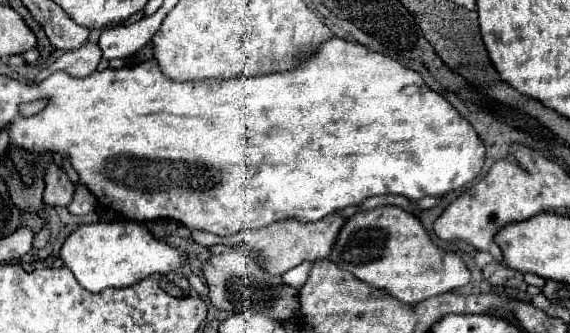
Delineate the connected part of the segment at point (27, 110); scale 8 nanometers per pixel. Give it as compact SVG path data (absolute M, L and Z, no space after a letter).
M34 100L34 102L28 102L28 104L20 104L20 114L22 116L34 116L40 110L44 110L46 104L48 104L48 100Z

